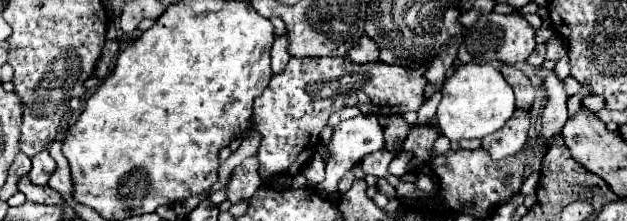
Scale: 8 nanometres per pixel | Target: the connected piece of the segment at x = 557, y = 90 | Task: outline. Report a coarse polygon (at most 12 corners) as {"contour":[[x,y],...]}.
{"contour":[[550,70],[542,112],[542,148],[568,120],[564,84]]}

